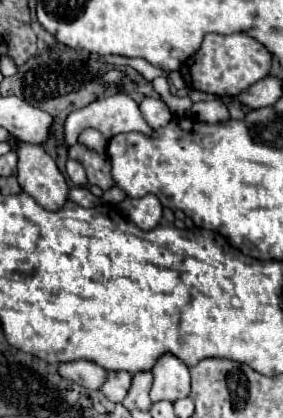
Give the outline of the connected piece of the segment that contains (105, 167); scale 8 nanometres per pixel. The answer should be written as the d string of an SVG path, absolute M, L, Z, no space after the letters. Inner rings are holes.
M76 142L74 146L68 146L68 158L78 160L84 166L90 184L100 186L102 190L108 190L114 186L114 180L110 178L110 160L106 156Z

